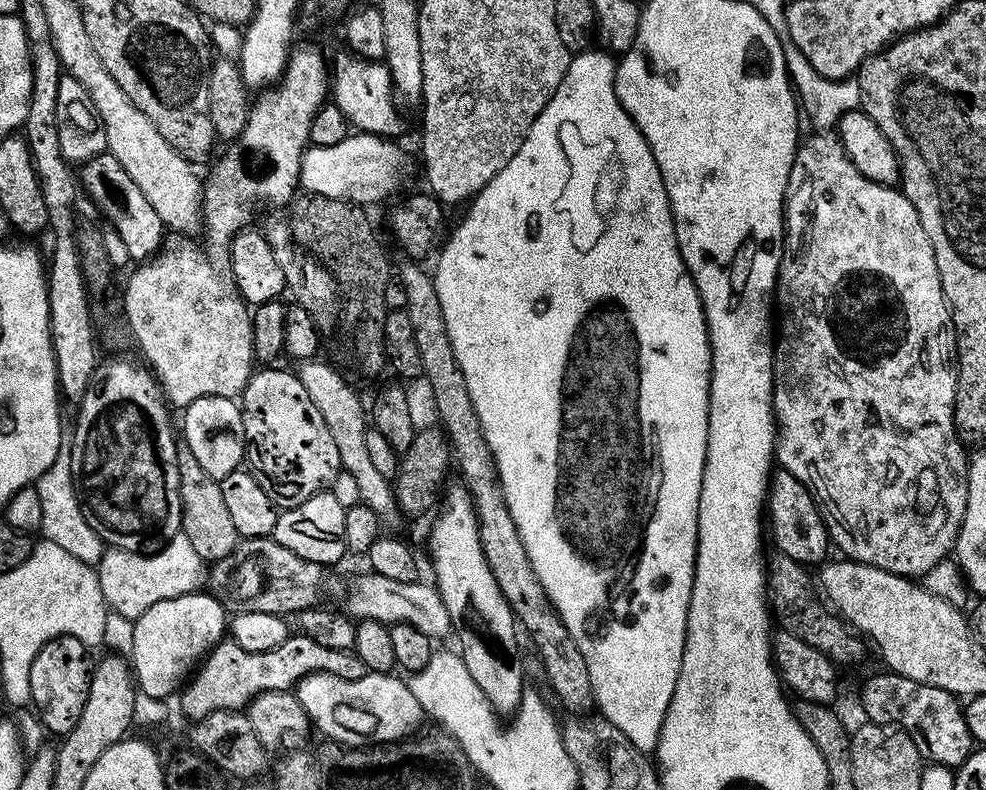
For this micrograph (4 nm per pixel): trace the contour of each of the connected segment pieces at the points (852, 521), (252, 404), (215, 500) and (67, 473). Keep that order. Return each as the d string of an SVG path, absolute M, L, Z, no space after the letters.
M819 132L809 135L808 140L799 145L796 150L796 160L792 163L792 173L788 179L789 185L800 196L808 196L808 208L796 208L787 213L786 231L784 233L784 254L780 258L780 269L776 279L776 295L774 297L775 307L778 309L778 335L774 340L774 359L772 362L772 410L776 413L776 451L775 459L779 467L785 472L794 474L798 482L802 482L810 491L817 501L823 502L822 508L827 515L824 517L824 525L828 527L828 535L831 543L841 548L843 555L849 560L856 560L860 564L869 564L878 570L886 570L895 576L906 576L909 578L927 577L931 568L936 568L938 562L949 559L950 553L956 547L956 539L960 533L960 527L966 514L968 505L968 466L970 463L969 453L959 436L956 435L954 426L954 402L956 401L956 369L954 361L956 358L956 331L952 325L952 312L948 309L946 298L942 294L942 282L938 278L938 262L934 262L934 250L930 238L926 238L926 230L922 230L922 222L918 218L918 210L906 199L903 191L895 187L880 185L878 182L866 178L858 169L855 168L854 162L847 156L846 150L840 144L840 137L829 132Z
M264 366L261 372L260 369L253 371L238 403L244 427L247 467L254 473L258 486L262 486L262 490L266 490L268 497L278 502L281 509L285 509L298 506L300 501L331 489L342 469L338 446L334 446L334 438L330 438L330 430L326 430L326 422L322 422L318 406L310 402L310 394L306 394L306 386L302 386L299 375L295 371L283 372L276 367L280 366Z
M183 442L177 443L178 458L178 490L180 491L180 526L182 533L194 546L195 553L205 562L215 562L226 558L238 543L238 533L234 521L230 518L230 510L222 499L219 480L214 479L198 463L198 458L190 454L190 446Z
M61 437L58 454L55 456L54 462L47 467L47 470L43 472L34 486L41 499L41 535L46 540L61 546L82 562L96 566L106 551L106 545L97 532L86 522L85 515L81 512L73 478L72 442L69 437Z

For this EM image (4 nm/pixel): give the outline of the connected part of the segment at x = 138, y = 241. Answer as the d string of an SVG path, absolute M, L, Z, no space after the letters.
M105 150L100 155L83 161L79 168L78 180L83 191L84 188L88 191L88 196L96 203L97 210L109 220L110 228L117 232L119 238L122 238L130 260L143 262L156 255L160 250L160 245L166 239L164 223L162 218L158 218L154 206L150 206L150 201L142 195L142 190L138 190L134 178L126 174L122 162L118 162L118 158L114 158L112 152Z

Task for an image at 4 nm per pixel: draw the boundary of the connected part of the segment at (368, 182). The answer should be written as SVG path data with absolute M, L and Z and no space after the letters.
M350 134L334 146L312 146L300 160L300 188L328 198L351 200L370 206L384 200L396 188L404 160L391 139L371 134Z

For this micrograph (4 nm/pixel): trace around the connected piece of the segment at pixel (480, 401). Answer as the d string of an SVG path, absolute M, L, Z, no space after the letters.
M607 50L599 51L577 51L573 55L568 72L562 78L558 90L554 90L554 94L548 105L542 110L542 114L538 114L538 118L534 118L534 126L530 126L522 146L518 146L518 154L514 154L514 158L510 158L510 162L506 162L506 166L502 166L502 170L498 170L498 174L494 174L494 178L490 178L488 185L478 195L472 197L467 205L467 208L469 207L468 213L461 218L460 225L452 232L452 237L448 241L446 241L447 239L443 241L443 244L445 243L444 249L442 249L442 244L439 249L439 252L441 251L440 257L438 257L439 252L435 257L437 260L434 279L438 302L442 308L442 318L446 324L446 334L450 338L454 358L458 358L458 366L462 366L462 374L466 378L466 390L470 390L470 398L474 402L478 422L482 422L482 434L494 454L494 462L500 475L502 494L506 498L510 518L514 518L514 526L518 526L518 538L522 538L522 546L526 546L526 554L530 558L534 574L540 580L540 585L543 586L544 593L548 596L548 601L552 603L556 615L560 617L566 630L570 630L570 634L576 639L577 646L586 658L595 707L598 709L599 715L606 717L611 724L618 726L618 730L625 732L629 744L641 750L652 750L655 749L660 737L660 727L664 721L668 703L672 701L676 675L680 672L680 663L684 653L686 618L692 593L692 579L698 571L696 563L698 498L702 490L702 474L704 473L706 446L708 445L708 391L710 390L710 374L712 373L712 347L708 341L708 327L700 295L694 286L692 275L688 273L682 262L682 254L678 250L674 218L670 210L666 186L662 182L662 174L658 170L658 162L654 162L654 154L650 150L646 138L642 138L638 126L630 118L627 110L620 105L620 99L616 93L617 57Z

